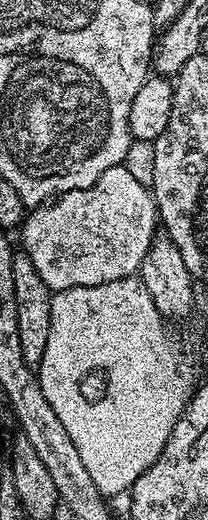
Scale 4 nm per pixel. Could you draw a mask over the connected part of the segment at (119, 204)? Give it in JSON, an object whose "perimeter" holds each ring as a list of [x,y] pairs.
{"perimeter":[[[123,166],[117,168],[109,168],[104,170],[104,174],[100,174],[100,178],[96,178],[96,182],[92,186],[88,186],[84,190],[72,190],[65,192],[63,196],[57,197],[53,202],[47,202],[31,211],[29,215],[23,219],[20,225],[20,233],[22,232],[22,244],[24,247],[24,255],[32,260],[32,266],[36,266],[36,274],[40,274],[40,278],[44,278],[44,282],[50,287],[50,291],[63,292],[69,288],[79,288],[80,286],[100,286],[107,284],[113,280],[123,280],[125,276],[133,276],[139,271],[142,260],[148,254],[150,245],[156,239],[154,227],[159,227],[158,210],[154,206],[154,198],[149,187],[136,182],[135,178],[129,174],[128,170]]]}

